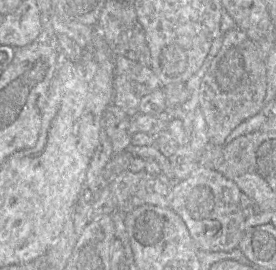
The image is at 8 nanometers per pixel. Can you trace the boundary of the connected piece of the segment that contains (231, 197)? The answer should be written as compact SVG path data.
M197 166L187 179L175 182L170 208L185 222L199 250L229 252L238 248L247 218L240 205L241 195L234 181L218 171Z

